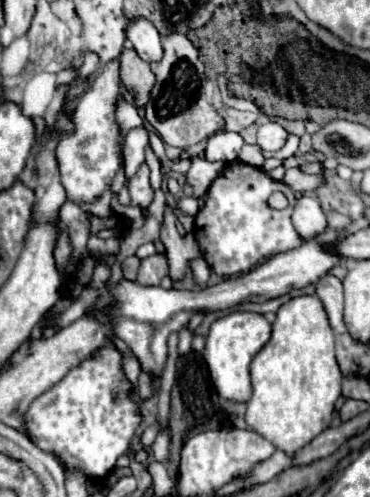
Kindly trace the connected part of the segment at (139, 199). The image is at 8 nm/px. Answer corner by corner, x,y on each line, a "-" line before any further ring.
142,164
138,174
130,180
130,198
132,198
132,204
134,206
148,206
152,202
152,188
150,188
150,182
148,182
148,166

